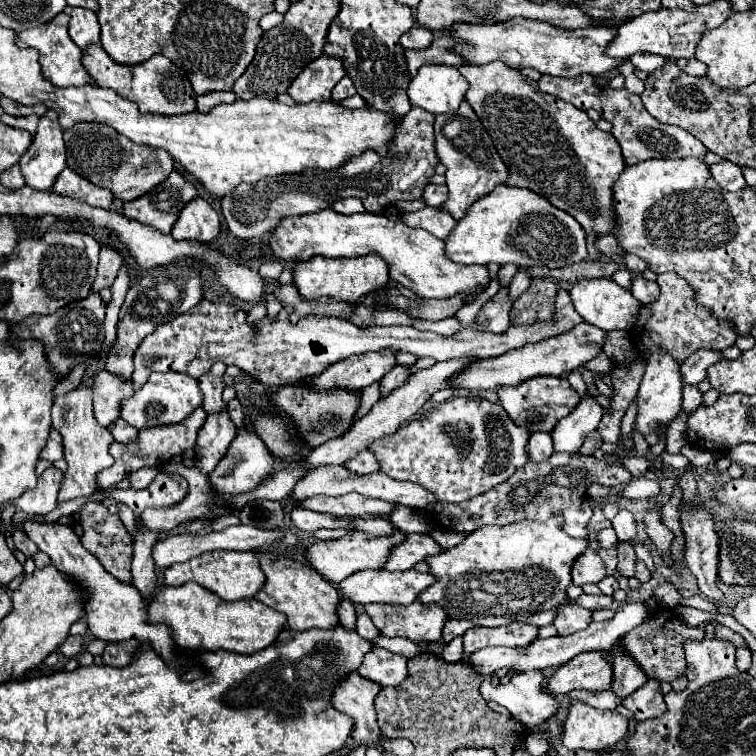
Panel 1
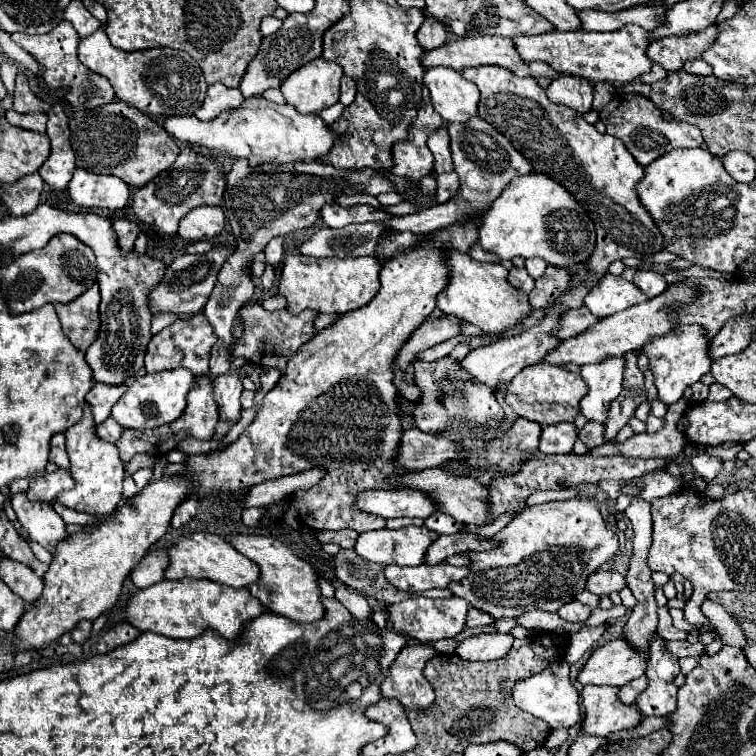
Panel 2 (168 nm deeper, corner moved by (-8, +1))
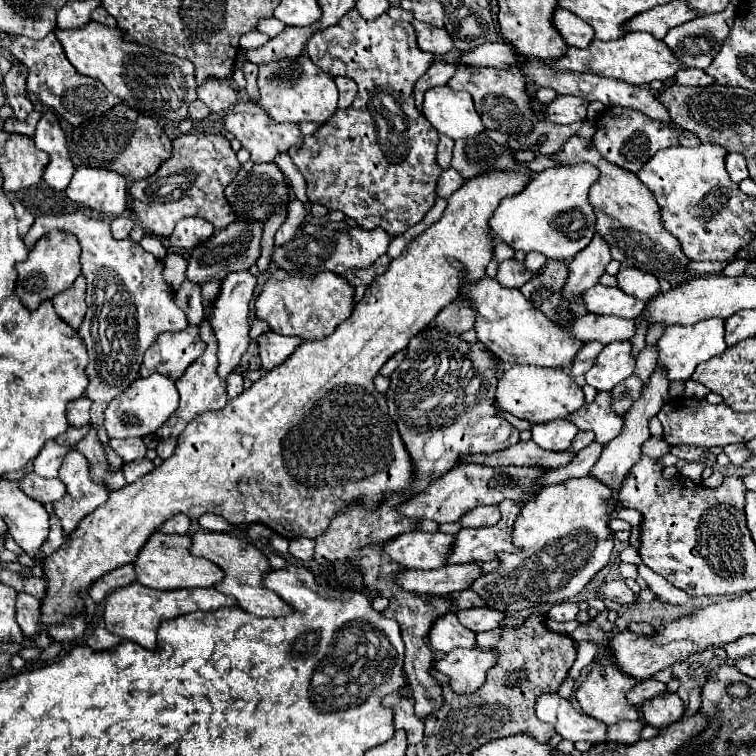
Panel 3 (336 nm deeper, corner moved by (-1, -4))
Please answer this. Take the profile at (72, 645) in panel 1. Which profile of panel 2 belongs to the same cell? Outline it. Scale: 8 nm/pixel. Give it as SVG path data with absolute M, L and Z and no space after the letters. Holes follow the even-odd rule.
M81 621L73 631L71 631L71 637L73 637L73 641L75 643L83 643L83 641L87 641L89 639L89 635L91 635L91 621Z

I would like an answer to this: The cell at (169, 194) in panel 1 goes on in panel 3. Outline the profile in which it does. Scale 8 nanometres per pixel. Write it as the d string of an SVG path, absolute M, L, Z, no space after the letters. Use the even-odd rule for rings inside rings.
M184 134L172 144L172 156L164 160L150 178L138 180L130 186L134 214L156 236L170 236L176 222L186 216L204 218L214 224L216 230L226 228L234 222L234 210L224 196L224 188L242 168L230 140L222 134Z

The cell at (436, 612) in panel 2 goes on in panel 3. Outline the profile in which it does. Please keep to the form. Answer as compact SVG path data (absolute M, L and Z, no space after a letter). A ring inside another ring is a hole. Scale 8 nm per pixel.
M446 614L438 618L438 622L430 630L430 646L436 652L448 654L452 648L474 648L476 634L462 626L456 614Z

